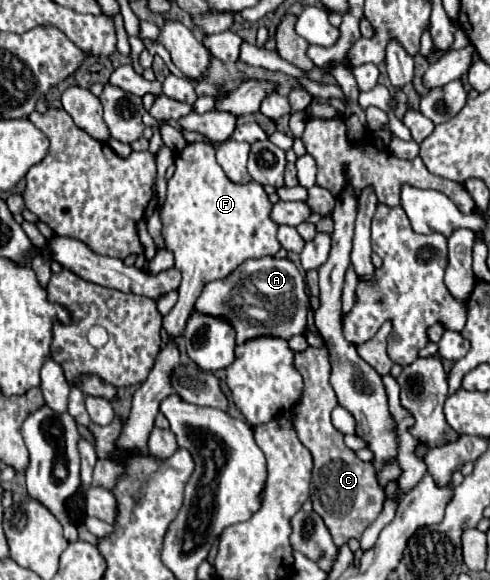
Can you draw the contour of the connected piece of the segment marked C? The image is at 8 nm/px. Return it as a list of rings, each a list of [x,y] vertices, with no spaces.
[[[307,348],[295,354],[295,366],[303,376],[303,400],[285,414],[295,414],[295,430],[301,444],[313,454],[313,510],[325,520],[333,542],[341,548],[349,538],[363,536],[365,528],[379,516],[385,494],[379,488],[371,462],[361,462],[353,450],[343,444],[343,434],[331,424],[331,410],[337,406],[337,396],[329,388],[329,356],[327,350]]]

